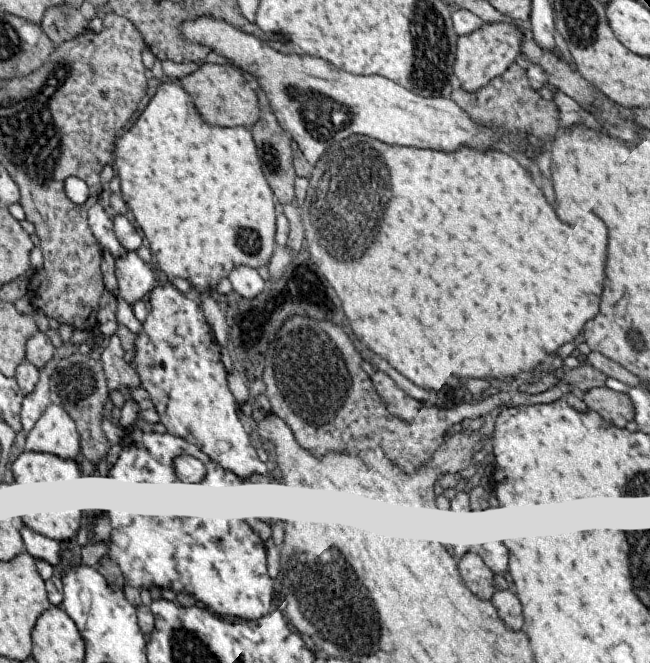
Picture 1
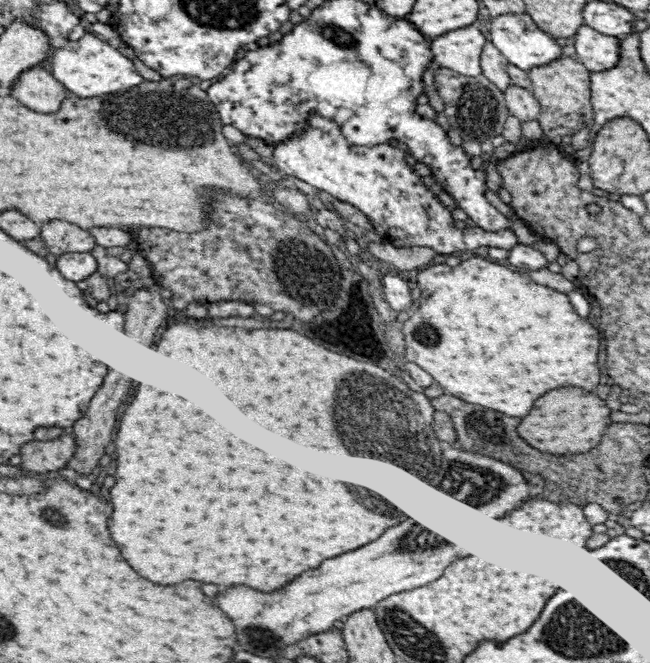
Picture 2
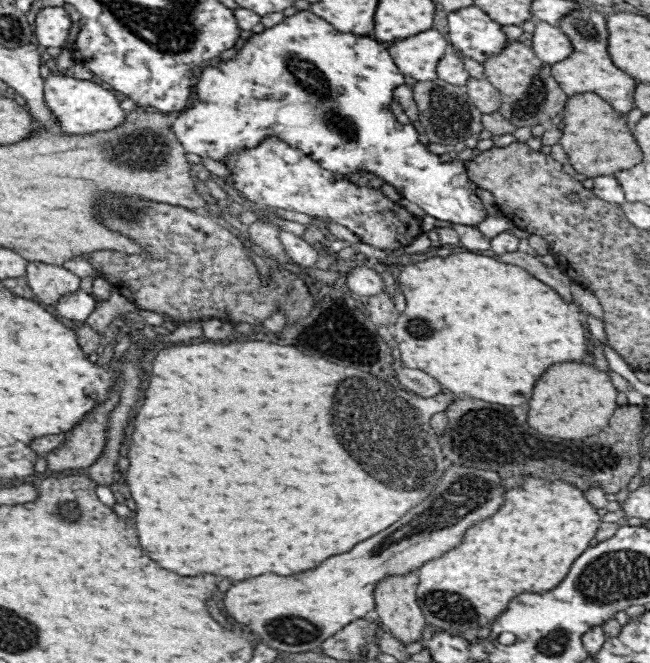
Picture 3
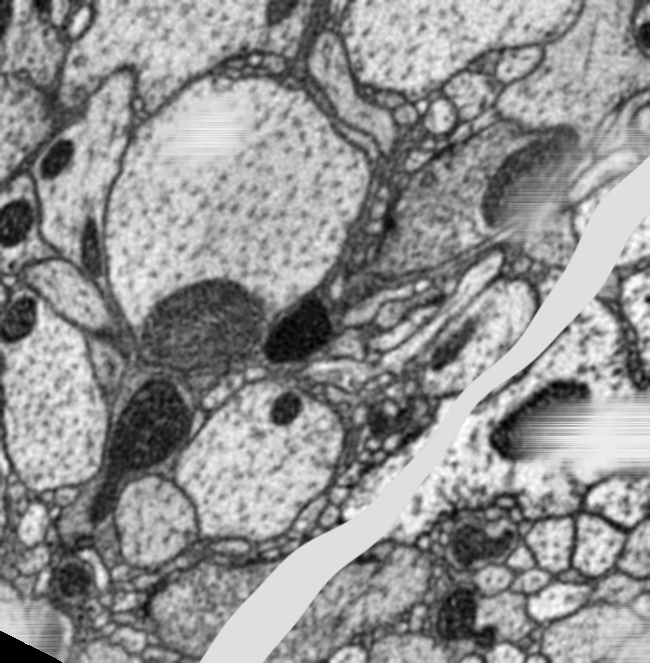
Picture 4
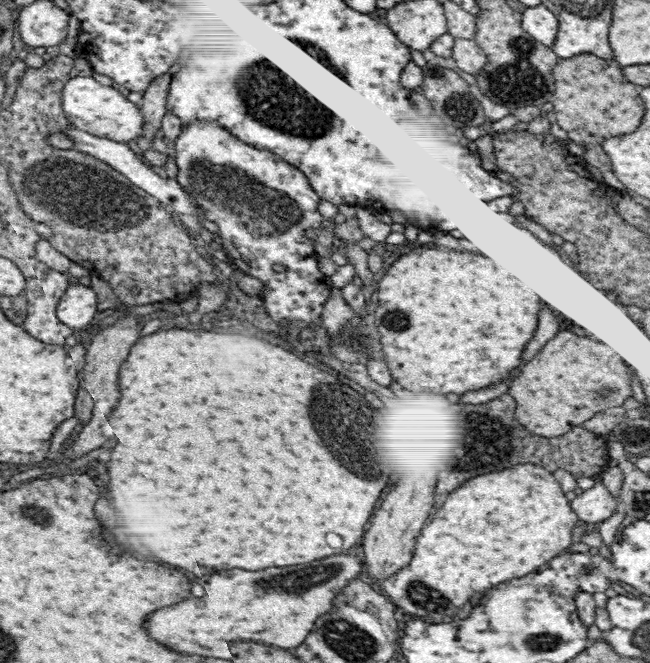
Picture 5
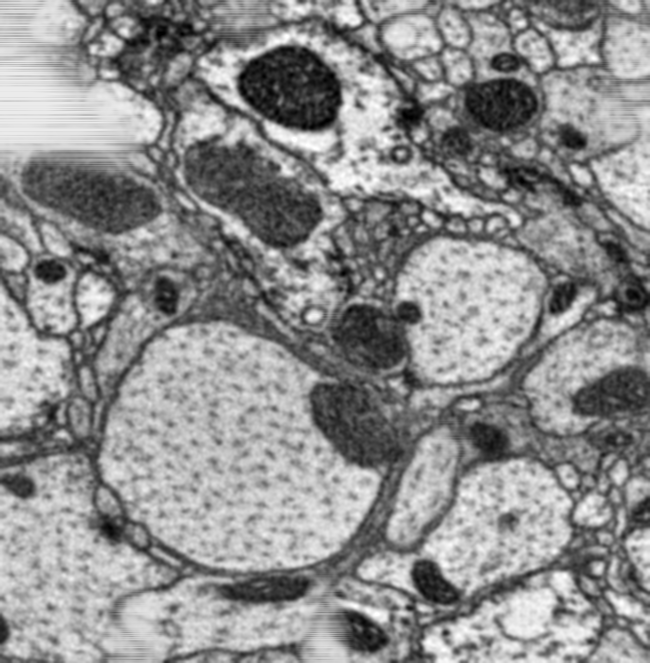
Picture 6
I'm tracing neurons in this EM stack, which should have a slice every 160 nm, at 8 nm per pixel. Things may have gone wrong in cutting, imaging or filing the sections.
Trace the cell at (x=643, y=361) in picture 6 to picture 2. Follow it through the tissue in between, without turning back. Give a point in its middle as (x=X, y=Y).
(x=566, y=421)

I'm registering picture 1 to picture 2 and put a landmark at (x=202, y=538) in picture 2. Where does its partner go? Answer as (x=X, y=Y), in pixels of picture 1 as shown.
(x=533, y=257)

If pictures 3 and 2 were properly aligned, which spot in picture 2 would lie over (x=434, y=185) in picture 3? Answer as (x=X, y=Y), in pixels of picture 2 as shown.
(x=455, y=183)

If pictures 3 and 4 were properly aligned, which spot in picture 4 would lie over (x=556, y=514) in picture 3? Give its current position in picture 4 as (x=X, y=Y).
(x=57, y=459)

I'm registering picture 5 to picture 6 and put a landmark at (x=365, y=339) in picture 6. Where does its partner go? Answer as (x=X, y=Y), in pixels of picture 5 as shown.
(x=351, y=342)

